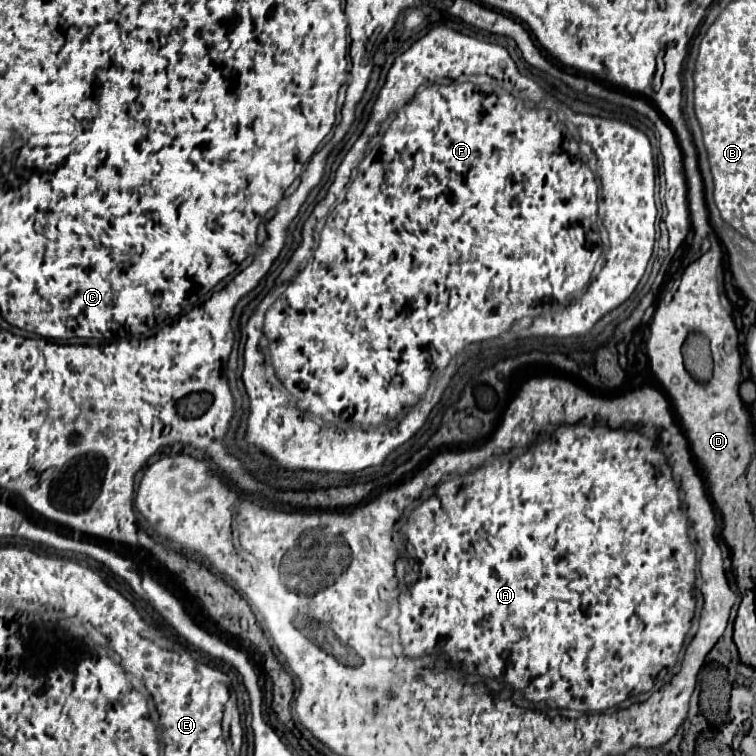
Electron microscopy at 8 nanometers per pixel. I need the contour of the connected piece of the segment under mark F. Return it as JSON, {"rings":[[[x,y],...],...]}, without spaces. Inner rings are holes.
{"rings":[[[435,26],[435,28],[431,28],[431,30],[429,30],[429,32],[427,32],[427,34],[425,34],[425,36],[423,36],[423,38],[419,38],[419,40],[417,40],[417,42],[413,42],[413,44],[411,44],[411,48],[409,48],[409,50],[405,50],[405,52],[403,52],[403,54],[401,54],[401,56],[399,56],[399,58],[395,58],[395,62],[393,62],[393,66],[391,66],[391,70],[389,70],[389,74],[387,74],[387,82],[385,82],[385,86],[383,86],[383,87],[382,87],[382,89],[381,89],[381,90],[380,90],[380,92],[379,92],[379,95],[378,95],[378,96],[377,96],[377,99],[376,99],[376,101],[375,101],[375,103],[374,103],[374,105],[373,105],[373,109],[372,109],[372,111],[371,111],[371,114],[370,114],[370,116],[369,116],[369,119],[368,119],[368,120],[367,120],[367,124],[365,124],[365,128],[364,128],[364,130],[363,130],[363,132],[362,132],[362,134],[361,134],[361,135],[360,135],[360,136],[359,136],[359,138],[358,138],[358,139],[357,139],[357,140],[356,140],[356,142],[355,142],[355,143],[354,143],[354,144],[353,144],[353,146],[352,146],[352,148],[351,148],[351,150],[349,150],[349,151],[348,151],[348,153],[347,153],[347,154],[346,154],[346,155],[345,155],[345,157],[344,157],[344,158],[343,158],[343,160],[342,160],[342,162],[341,162],[341,164],[340,164],[340,165],[339,165],[339,167],[338,167],[338,169],[337,169],[337,172],[336,172],[336,176],[335,176],[335,180],[334,180],[334,182],[333,182],[333,183],[332,183],[332,185],[331,185],[331,186],[330,186],[330,188],[329,188],[329,190],[328,190],[328,192],[327,192],[327,194],[326,194],[326,196],[325,196],[325,197],[324,197],[324,199],[323,199],[323,200],[321,200],[321,201],[320,201],[320,202],[319,202],[319,203],[318,203],[318,204],[317,204],[317,205],[316,205],[316,206],[315,206],[315,208],[314,208],[314,209],[313,209],[313,212],[312,212],[312,214],[311,214],[311,215],[310,215],[310,216],[309,216],[309,218],[308,218],[308,219],[307,219],[307,221],[306,221],[306,222],[305,222],[305,224],[304,224],[304,226],[303,226],[303,229],[302,229],[302,239],[301,239],[301,243],[300,243],[300,245],[299,245],[299,247],[298,247],[298,248],[297,248],[297,250],[296,250],[296,251],[295,251],[295,252],[294,252],[294,253],[293,253],[293,255],[292,255],[292,256],[291,256],[291,259],[290,259],[290,261],[288,261],[288,263],[287,263],[287,265],[286,265],[286,267],[285,267],[285,269],[283,269],[283,271],[282,271],[282,272],[281,272],[281,274],[280,274],[280,275],[279,275],[279,277],[278,277],[278,279],[277,279],[277,283],[278,283],[278,282],[279,282],[279,280],[280,280],[280,283],[287,283],[287,288],[285,288],[285,292],[283,292],[283,294],[281,294],[281,296],[279,296],[279,298],[277,298],[277,300],[275,300],[275,302],[273,302],[273,304],[271,304],[271,308],[269,308],[269,310],[267,310],[267,312],[265,312],[265,322],[263,322],[263,324],[262,324],[262,323],[260,323],[260,322],[262,322],[262,321],[257,321],[257,322],[256,322],[256,321],[253,321],[253,320],[254,320],[254,318],[252,318],[252,317],[257,317],[257,318],[258,318],[258,319],[259,319],[259,316],[257,316],[257,313],[255,313],[255,312],[257,312],[257,310],[255,310],[255,311],[253,311],[253,315],[252,315],[252,316],[251,316],[251,317],[250,317],[250,319],[249,319],[249,321],[248,321],[248,322],[247,322],[247,324],[246,324],[246,325],[245,325],[245,327],[244,327],[244,328],[245,328],[245,329],[244,329],[244,330],[245,330],[245,331],[246,331],[246,332],[247,332],[247,333],[248,333],[248,338],[247,338],[247,341],[246,341],[246,344],[245,344],[245,348],[244,348],[244,369],[243,369],[243,373],[242,373],[242,376],[241,376],[241,379],[242,379],[242,381],[243,381],[243,384],[244,384],[244,386],[245,386],[245,390],[247,390],[247,396],[249,396],[249,416],[247,416],[247,432],[245,432],[245,442],[247,442],[247,444],[251,444],[251,446],[255,446],[255,448],[259,448],[259,450],[261,450],[261,452],[263,452],[263,454],[265,454],[265,456],[267,456],[267,458],[269,458],[269,460],[273,460],[273,462],[275,462],[275,466],[277,466],[277,468],[281,468],[281,470],[307,470],[307,472],[341,472],[341,474],[349,474],[349,472],[359,472],[359,470],[365,470],[365,468],[369,468],[369,466],[379,466],[379,464],[383,464],[383,460],[385,460],[385,458],[387,458],[387,456],[389,456],[389,454],[391,454],[391,452],[393,452],[393,450],[397,450],[397,448],[399,448],[399,446],[401,446],[401,444],[405,444],[405,442],[407,442],[407,440],[409,440],[409,438],[411,438],[411,436],[415,436],[415,434],[417,434],[417,430],[419,430],[419,428],[421,428],[421,426],[423,426],[423,424],[425,424],[425,422],[426,422],[426,421],[427,421],[427,419],[428,419],[428,418],[429,418],[429,414],[430,414],[430,413],[431,413],[431,411],[432,411],[432,410],[433,410],[433,406],[436,406],[436,405],[437,405],[437,404],[438,404],[438,403],[439,403],[439,402],[440,402],[440,400],[441,400],[441,398],[442,398],[442,396],[443,396],[443,393],[444,393],[444,391],[445,391],[445,390],[446,390],[446,388],[447,388],[447,387],[448,387],[448,386],[449,386],[449,384],[450,384],[450,380],[451,380],[451,378],[452,378],[452,376],[453,376],[453,374],[454,374],[454,372],[455,372],[455,370],[457,370],[457,369],[458,369],[458,368],[459,368],[459,366],[461,366],[461,365],[462,365],[462,363],[463,363],[463,361],[464,361],[464,364],[465,364],[465,363],[466,363],[466,360],[467,360],[467,358],[465,358],[465,357],[464,357],[464,356],[463,356],[463,357],[462,357],[462,358],[458,358],[458,359],[457,359],[457,361],[456,361],[456,362],[452,362],[452,363],[450,363],[450,365],[449,365],[449,362],[451,362],[451,360],[455,360],[455,358],[457,358],[457,356],[459,356],[459,352],[463,352],[463,350],[465,350],[465,348],[467,348],[467,346],[469,346],[469,344],[473,344],[473,342],[483,342],[483,340],[493,340],[493,338],[499,338],[499,336],[501,336],[501,334],[505,334],[505,335],[503,335],[503,347],[504,347],[504,346],[506,346],[506,345],[507,345],[507,344],[508,344],[508,343],[510,343],[510,342],[511,342],[511,341],[513,341],[513,340],[516,340],[516,339],[519,339],[519,338],[529,338],[529,337],[537,337],[537,338],[544,338],[544,337],[549,337],[549,338],[553,338],[553,336],[555,336],[555,338],[569,338],[569,336],[587,336],[587,334],[589,334],[589,332],[591,332],[591,328],[593,328],[593,326],[595,326],[595,324],[597,324],[597,320],[601,320],[601,318],[603,318],[603,316],[605,316],[605,314],[607,314],[607,312],[611,312],[611,310],[613,310],[613,308],[617,308],[617,306],[621,306],[621,304],[623,304],[623,302],[625,302],[625,300],[627,300],[627,298],[629,298],[629,296],[631,296],[631,294],[633,294],[633,290],[635,290],[635,288],[637,288],[637,284],[639,284],[639,280],[641,280],[641,276],[643,276],[643,272],[645,272],[645,268],[647,268],[647,262],[649,262],[649,260],[647,260],[647,256],[649,256],[649,258],[651,258],[651,252],[653,252],[653,247],[654,247],[654,244],[655,244],[655,220],[657,220],[657,214],[658,214],[658,211],[657,211],[657,206],[655,206],[655,160],[653,160],[653,148],[651,148],[651,142],[649,142],[649,138],[647,138],[647,136],[645,136],[645,134],[643,134],[643,132],[641,132],[641,130],[639,130],[639,128],[635,128],[635,126],[631,126],[631,124],[629,124],[629,122],[623,122],[623,120],[617,120],[617,118],[601,118],[601,116],[589,116],[589,114],[569,114],[569,118],[571,118],[571,120],[573,120],[573,122],[575,122],[575,124],[577,124],[577,128],[579,128],[579,135],[580,135],[580,137],[581,137],[581,141],[583,141],[583,142],[579,142],[579,146],[580,146],[580,153],[579,153],[579,154],[578,154],[578,155],[576,155],[576,156],[571,156],[571,154],[569,154],[569,152],[567,152],[567,150],[565,150],[565,148],[563,148],[563,140],[565,140],[565,138],[563,138],[563,128],[565,128],[565,124],[563,124],[563,122],[561,122],[561,120],[559,120],[559,118],[557,118],[557,114],[555,114],[555,112],[553,112],[553,110],[551,110],[551,108],[549,108],[549,110],[547,110],[547,108],[543,108],[543,106],[539,106],[539,104],[535,104],[535,102],[529,102],[529,100],[525,100],[525,98],[519,98],[519,94],[515,94],[515,96],[513,96],[513,94],[509,94],[509,90],[505,90],[505,88],[503,88],[503,86],[501,86],[501,84],[497,84],[497,82],[495,82],[495,84],[481,84],[481,86],[475,86],[475,84],[471,84],[471,82],[463,82],[463,84],[459,84],[459,82],[457,82],[457,80],[455,80],[455,78],[459,78],[459,76],[461,76],[461,74],[489,74],[489,76],[493,76],[493,78],[495,78],[495,80],[497,80],[497,82],[499,82],[499,80],[503,80],[503,78],[509,78],[509,80],[513,80],[513,84],[515,84],[515,88],[517,88],[517,90],[523,90],[523,92],[525,92],[525,94],[527,94],[527,98],[531,98],[531,100],[535,100],[535,102],[541,102],[541,100],[543,100],[543,90],[541,90],[541,86],[539,86],[539,84],[535,84],[535,82],[531,82],[531,80],[529,80],[529,78],[525,78],[525,76],[521,76],[521,74],[519,74],[519,72],[517,72],[517,66],[515,66],[515,62],[513,62],[513,60],[511,60],[511,56],[509,56],[509,52],[507,52],[507,50],[505,50],[505,48],[501,48],[501,46],[495,46],[495,44],[489,44],[489,42],[481,42],[481,40],[477,40],[477,38],[471,38],[471,36],[465,36],[465,34],[461,34],[461,32],[457,32],[457,30],[453,30],[453,28],[449,28],[449,26]],[[441,78],[451,78],[451,82],[449,82],[449,84],[429,84],[429,86],[427,86],[427,82],[433,82],[433,80],[435,80],[435,82],[441,82]],[[395,110],[399,110],[399,112],[397,112],[397,116],[395,116],[395,120],[393,120],[393,122],[391,122],[391,126],[389,126],[389,130],[385,130],[385,134],[383,134],[383,136],[381,136],[381,140],[379,140],[379,144],[375,144],[375,146],[373,146],[373,148],[371,148],[371,150],[369,150],[369,152],[366,152],[366,151],[367,151],[367,149],[368,149],[368,143],[369,143],[369,140],[371,140],[371,138],[373,138],[373,136],[375,136],[375,134],[377,134],[377,130],[379,130],[379,124],[381,124],[381,122],[383,122],[383,120],[385,120],[385,118],[387,118],[387,116],[389,116],[389,114],[391,114],[391,112],[395,112]],[[355,170],[357,170],[357,176],[355,176],[355,178],[353,178],[353,180],[351,180],[351,176],[352,176],[352,174],[353,174],[353,173],[352,173],[352,172],[355,172]],[[339,192],[345,192],[345,196],[343,196],[343,198],[339,198],[339,196],[337,196],[337,194],[339,194]],[[315,228],[319,228],[319,230],[321,230],[321,232],[319,232],[319,246],[317,246],[317,250],[315,250],[315,252],[314,252],[314,249],[315,249],[315,240],[314,240],[314,234],[315,234],[315,232],[314,232],[314,229],[315,229]],[[545,308],[549,308],[549,314],[543,314],[543,310],[545,310]],[[265,338],[267,338],[267,344],[269,344],[269,346],[267,346],[267,348],[269,348],[269,358],[271,358],[271,368],[273,368],[273,372],[275,372],[275,378],[277,378],[277,380],[279,380],[279,382],[281,382],[281,384],[283,384],[283,386],[275,386],[275,378],[271,378],[271,376],[267,376],[267,378],[263,378],[263,370],[267,370],[267,364],[265,364],[265,356],[261,356],[261,358],[260,358],[260,357],[259,357],[259,354],[256,354],[256,353],[255,353],[255,352],[258,352],[258,350],[260,350],[260,347],[261,347],[261,343],[260,343],[260,342],[261,342],[261,341],[264,341],[264,340],[265,340]],[[437,370],[439,370],[439,372],[442,372],[442,373],[441,373],[441,374],[440,374],[440,376],[439,376],[439,377],[441,377],[441,378],[439,378],[439,380],[437,380],[437,382],[436,382],[436,383],[435,383],[435,389],[433,389],[433,398],[429,398],[429,392],[427,392],[427,390],[429,390],[429,384],[431,384],[431,380],[433,380],[433,376],[435,376],[435,374],[437,374]],[[279,388],[285,388],[285,390],[287,390],[287,392],[289,392],[289,394],[291,394],[291,396],[293,396],[293,398],[283,398],[283,394],[275,394],[275,390],[279,390]],[[303,418],[307,418],[307,422],[315,422],[315,426],[319,426],[319,430],[315,430],[315,428],[311,428],[311,426],[303,426]]]}

